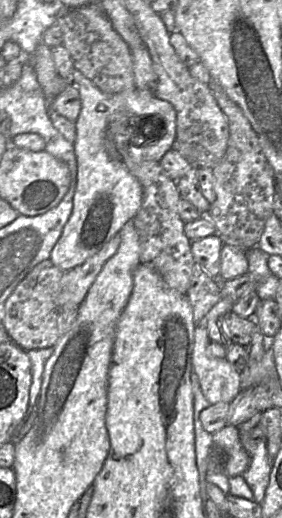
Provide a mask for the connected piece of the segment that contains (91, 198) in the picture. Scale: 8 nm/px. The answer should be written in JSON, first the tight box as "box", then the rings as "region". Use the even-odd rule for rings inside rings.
{"box":[50,69,176,272],"region":[[[74,69],[71,84],[79,90],[81,109],[75,120],[76,139],[74,152],[77,163],[76,188],[73,196],[71,215],[62,234],[53,247],[50,260],[55,266],[67,272],[84,263],[89,257],[100,251],[124,226],[132,220],[141,207],[143,189],[137,178],[132,175],[125,161],[158,161],[172,149],[176,140],[176,112],[173,106],[153,93],[136,87],[116,94],[107,94],[97,88],[80,71]],[[141,116],[157,118],[163,125],[160,133],[150,138],[148,127],[143,135],[149,137],[145,144],[125,146],[121,160],[111,158],[106,150],[106,132],[117,117]]]}

